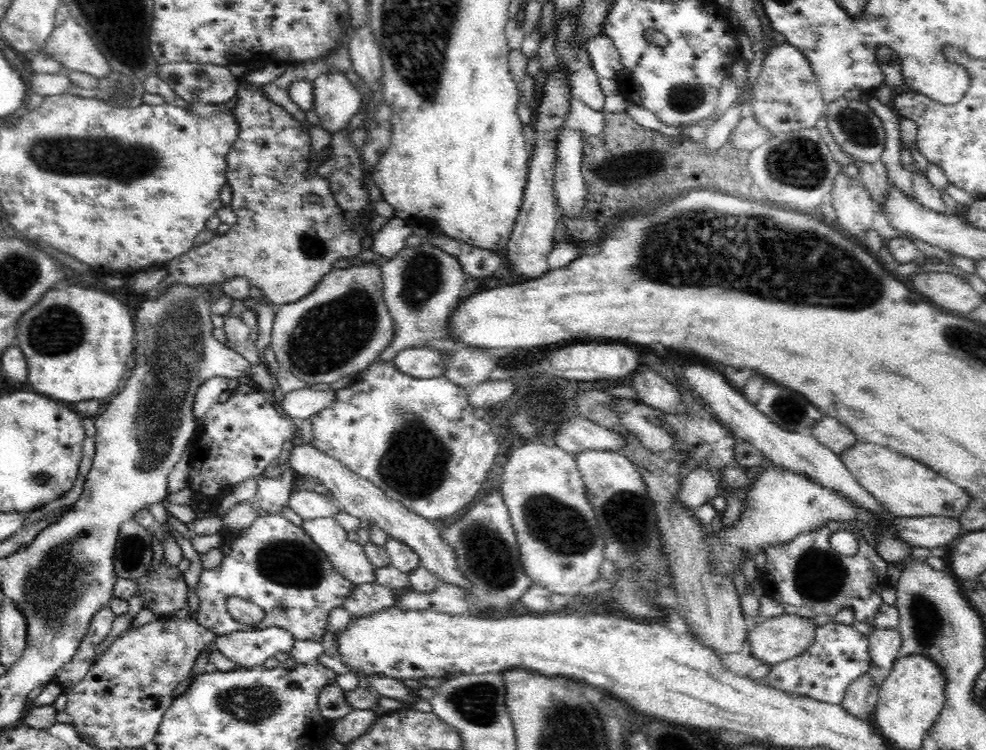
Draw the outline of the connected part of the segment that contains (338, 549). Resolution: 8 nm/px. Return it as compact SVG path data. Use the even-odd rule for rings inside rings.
M332 517L303 519L303 529L329 556L334 570L352 584L376 582L375 566L363 546L350 541L344 527Z

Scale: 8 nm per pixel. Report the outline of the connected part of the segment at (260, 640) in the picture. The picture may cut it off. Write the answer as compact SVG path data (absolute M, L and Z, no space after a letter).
M278 626L250 631L236 631L220 636L214 642L222 655L238 666L252 668L263 666L264 662L278 652L290 653L296 642L291 632Z

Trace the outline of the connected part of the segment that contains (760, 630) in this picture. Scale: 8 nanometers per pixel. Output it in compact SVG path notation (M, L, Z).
M784 614L758 623L747 635L752 656L772 667L803 654L815 642L815 628L818 625L813 620Z

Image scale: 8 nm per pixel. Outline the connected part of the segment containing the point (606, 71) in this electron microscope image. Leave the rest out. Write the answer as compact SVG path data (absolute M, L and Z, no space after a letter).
M598 33L587 40L585 44L588 59L592 61L592 68L600 78L616 79L622 71L623 64L620 53L614 41L605 33Z

